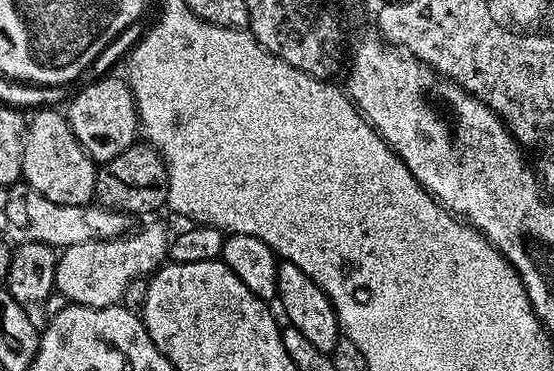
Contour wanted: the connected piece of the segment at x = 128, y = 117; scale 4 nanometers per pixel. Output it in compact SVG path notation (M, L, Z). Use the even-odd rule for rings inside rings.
M104 76L93 84L88 84L66 107L66 119L76 141L86 150L86 154L97 165L118 158L138 140L138 117L136 103L127 79L116 76Z

